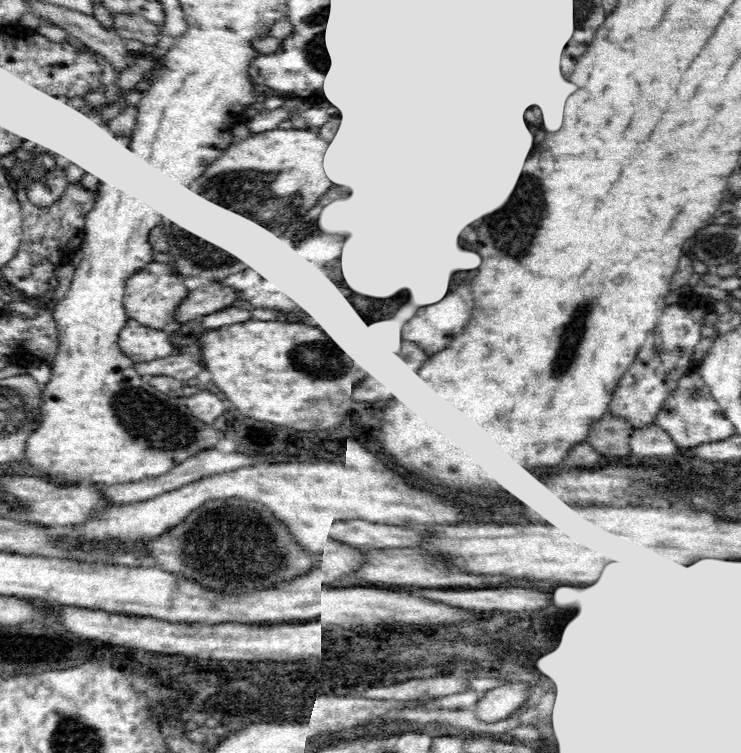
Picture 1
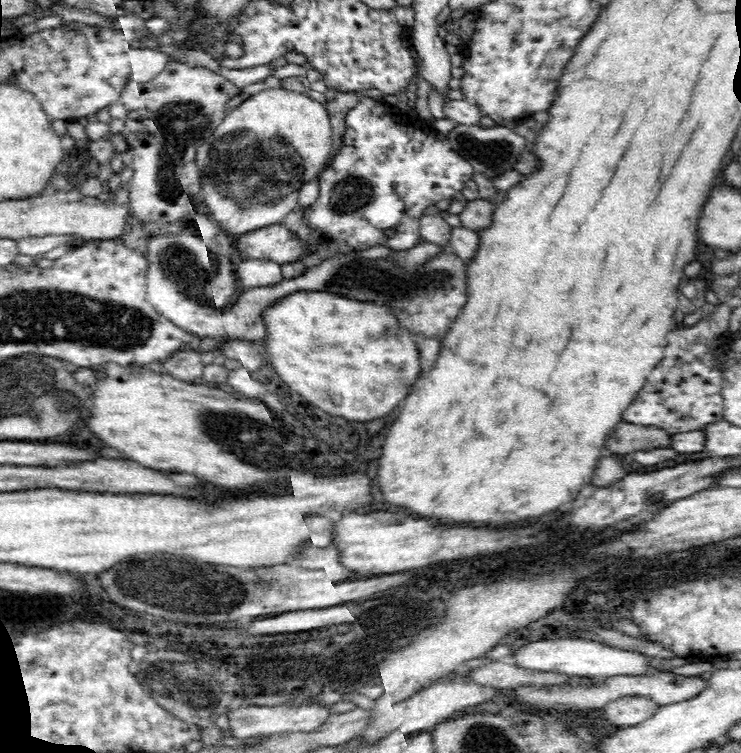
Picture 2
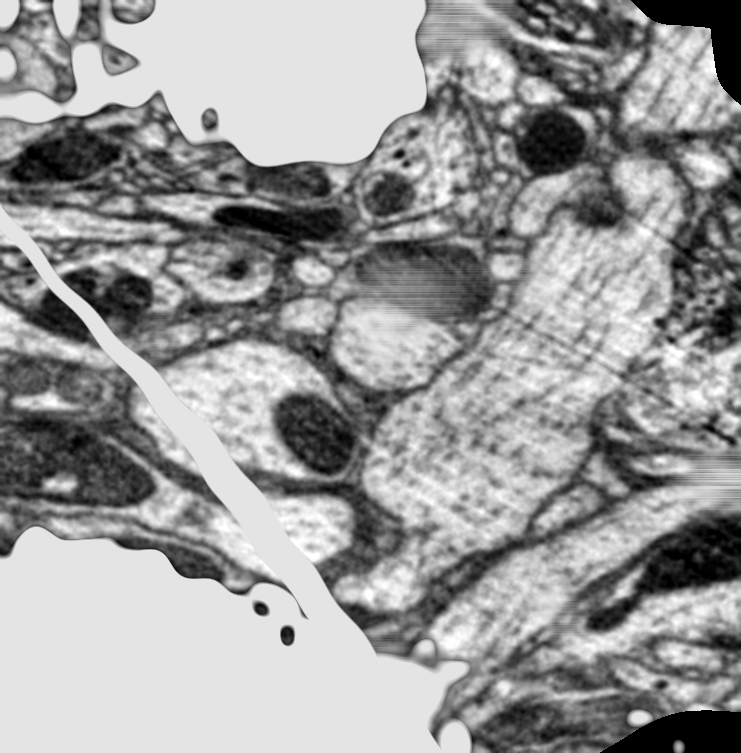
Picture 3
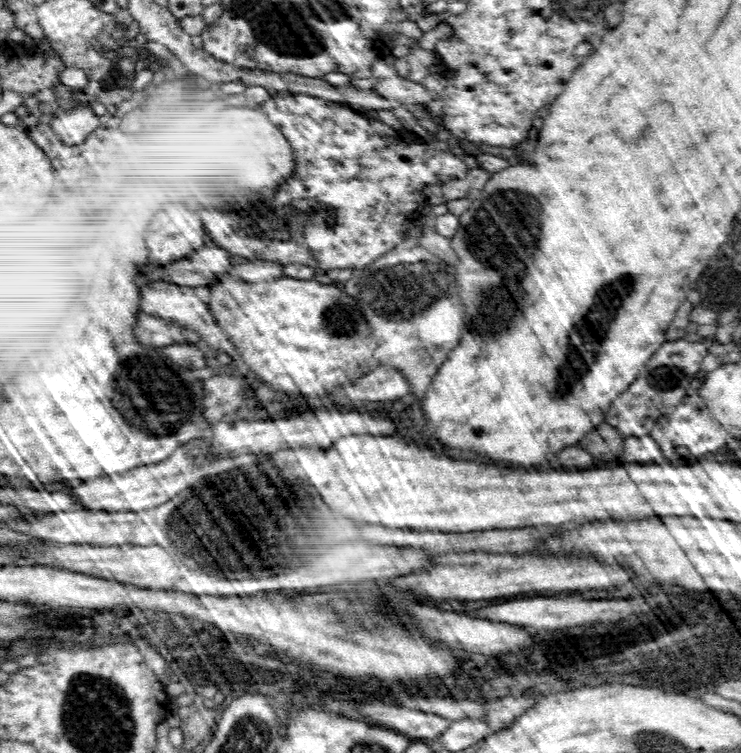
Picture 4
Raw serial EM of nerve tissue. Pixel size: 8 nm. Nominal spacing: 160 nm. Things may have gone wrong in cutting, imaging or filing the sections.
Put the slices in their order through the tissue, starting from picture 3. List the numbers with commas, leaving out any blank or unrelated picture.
3, 2, 1, 4

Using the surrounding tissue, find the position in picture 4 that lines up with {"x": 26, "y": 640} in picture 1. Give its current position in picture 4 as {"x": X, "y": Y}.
{"x": 43, "y": 609}

